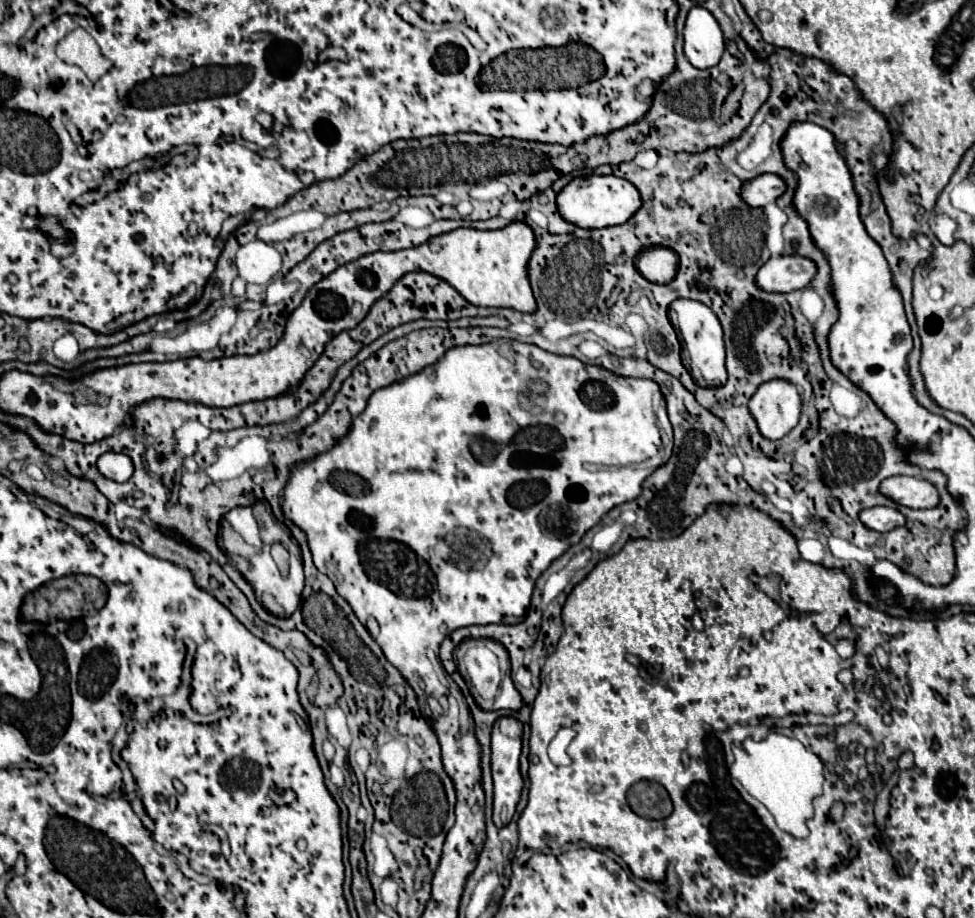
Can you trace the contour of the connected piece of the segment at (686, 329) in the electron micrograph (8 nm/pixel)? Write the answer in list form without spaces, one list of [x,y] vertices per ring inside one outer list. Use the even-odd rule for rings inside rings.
[[[677,299],[671,303],[671,307],[679,315],[679,331],[683,345],[691,357],[691,361],[703,371],[705,379],[713,381],[719,379],[721,383],[727,381],[727,369],[725,369],[725,343],[723,343],[723,329],[717,319],[717,315],[703,303],[691,301],[691,299]]]

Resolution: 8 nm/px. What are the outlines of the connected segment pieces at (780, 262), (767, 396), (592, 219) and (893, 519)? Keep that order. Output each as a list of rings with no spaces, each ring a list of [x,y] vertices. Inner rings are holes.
[[[779,255],[771,257],[757,273],[757,285],[765,291],[789,293],[805,289],[817,273],[813,259],[801,255]]]
[[[771,379],[763,383],[749,401],[749,409],[767,439],[785,437],[801,417],[803,399],[799,387],[789,379]]]
[[[589,175],[589,177],[575,177],[557,197],[559,213],[565,221],[575,223],[583,229],[593,227],[611,227],[627,223],[631,215],[643,205],[639,189],[629,183],[627,179],[619,179],[615,175]]]
[[[871,507],[859,513],[859,519],[863,521],[865,527],[875,529],[875,531],[891,531],[895,527],[903,527],[903,523],[907,523],[907,517],[893,509],[893,507]]]

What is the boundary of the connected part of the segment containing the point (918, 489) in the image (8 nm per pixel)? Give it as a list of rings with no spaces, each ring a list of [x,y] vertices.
[[[889,477],[881,483],[881,493],[905,507],[931,509],[939,505],[937,487],[917,477]]]

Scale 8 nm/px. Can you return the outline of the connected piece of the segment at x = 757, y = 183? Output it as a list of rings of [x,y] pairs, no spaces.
[[[759,175],[743,185],[741,197],[751,207],[765,207],[775,203],[787,189],[787,183],[779,175]]]

